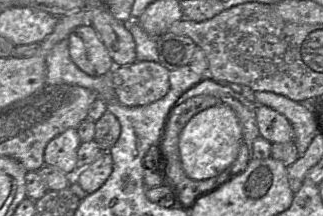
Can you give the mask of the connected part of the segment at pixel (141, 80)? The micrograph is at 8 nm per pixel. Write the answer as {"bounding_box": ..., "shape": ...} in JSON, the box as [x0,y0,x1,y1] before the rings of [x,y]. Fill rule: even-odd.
{"bounding_box":[111,61,170,107],"shape":[[[135,61],[111,71],[118,102],[128,107],[149,105],[170,90],[170,71],[159,62]]]}

